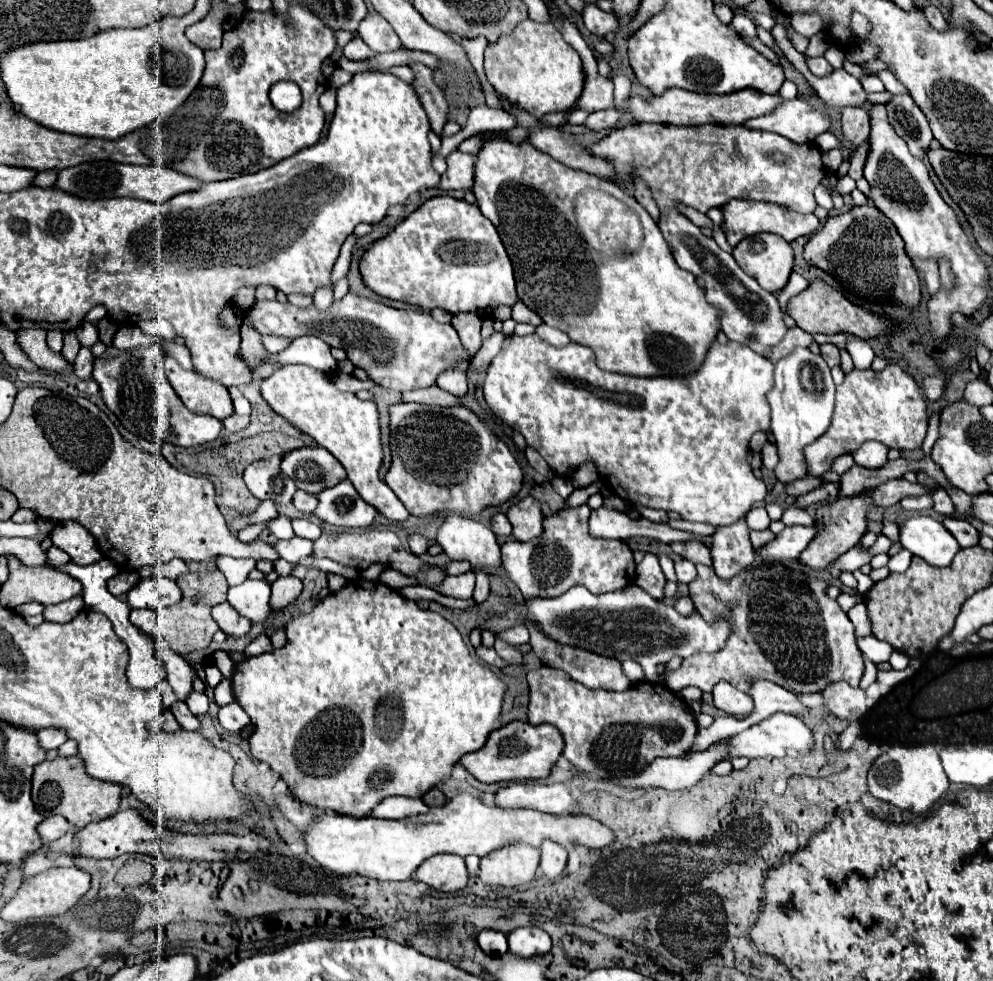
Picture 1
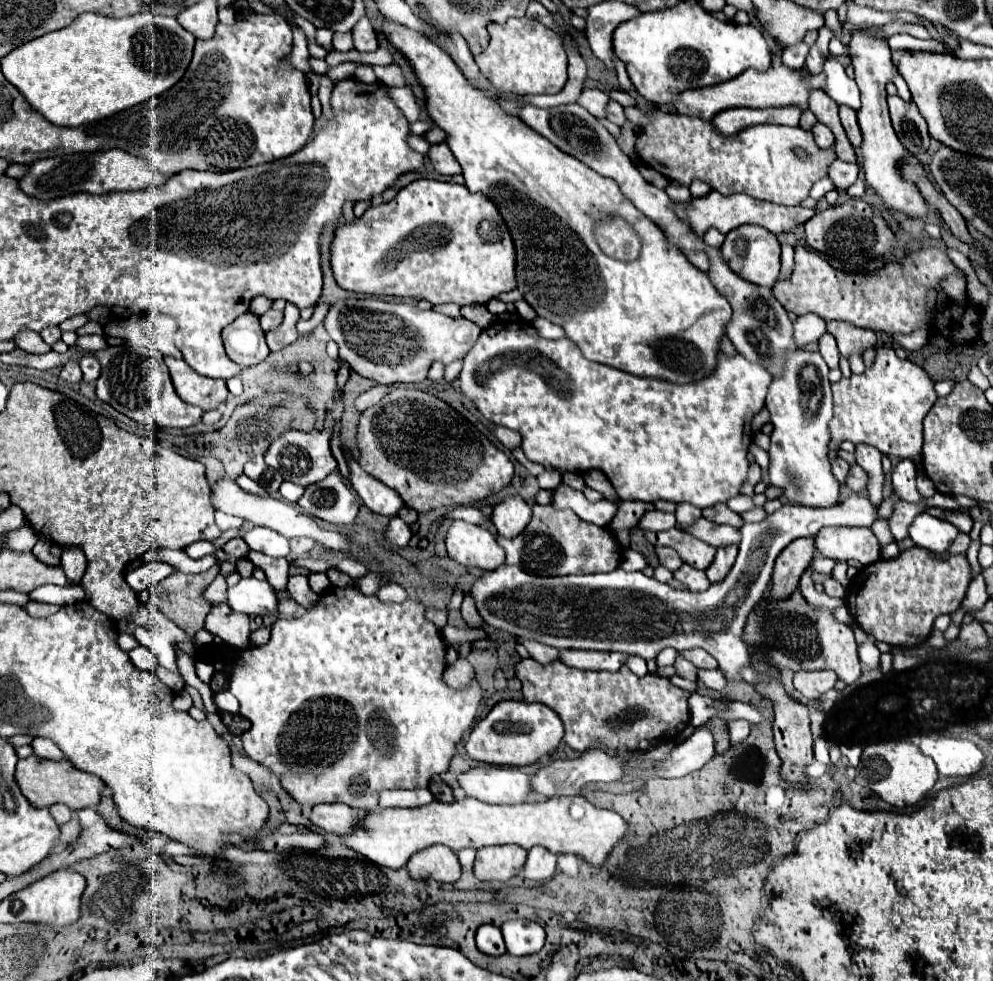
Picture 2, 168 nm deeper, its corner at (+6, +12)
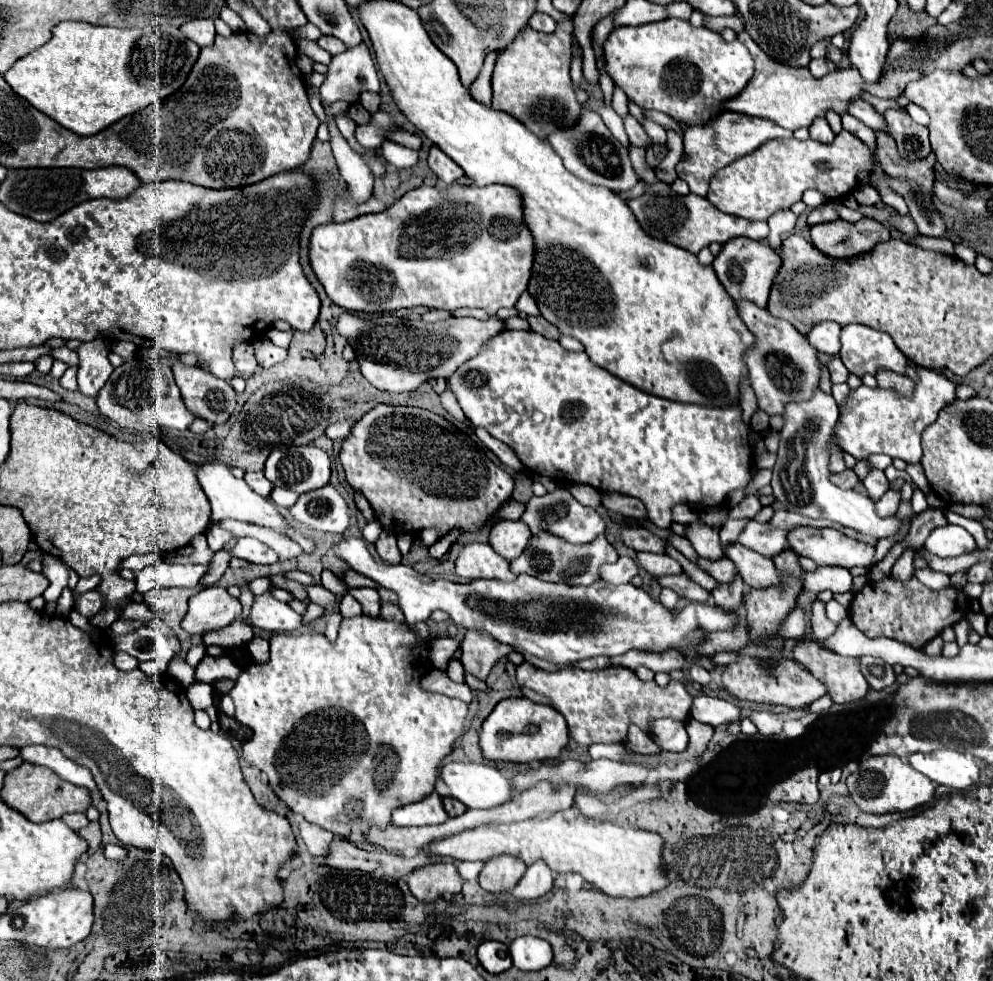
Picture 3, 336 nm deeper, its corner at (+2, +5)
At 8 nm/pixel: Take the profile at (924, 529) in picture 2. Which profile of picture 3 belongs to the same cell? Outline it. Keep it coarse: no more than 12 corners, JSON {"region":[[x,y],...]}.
{"region":[[948,523],[928,535],[924,549],[938,557],[972,553],[976,541]]}

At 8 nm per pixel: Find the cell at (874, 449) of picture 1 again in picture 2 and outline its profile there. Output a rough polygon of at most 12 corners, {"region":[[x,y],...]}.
{"region":[[856,446],[856,464],[868,474],[868,496],[882,502],[882,454],[874,446]]}

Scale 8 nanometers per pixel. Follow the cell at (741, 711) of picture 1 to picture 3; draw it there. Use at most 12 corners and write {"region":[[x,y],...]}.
{"region":[[700,665],[690,667],[690,679],[708,685],[710,673]]}

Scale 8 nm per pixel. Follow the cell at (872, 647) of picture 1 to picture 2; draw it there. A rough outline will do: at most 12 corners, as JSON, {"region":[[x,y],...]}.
{"region":[[872,640],[858,646],[860,662],[868,670],[880,668],[880,650]]}

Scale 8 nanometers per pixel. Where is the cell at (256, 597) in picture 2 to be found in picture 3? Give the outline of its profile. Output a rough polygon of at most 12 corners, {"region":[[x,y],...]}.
{"region":[[270,593],[254,597],[250,625],[294,631],[300,615]]}

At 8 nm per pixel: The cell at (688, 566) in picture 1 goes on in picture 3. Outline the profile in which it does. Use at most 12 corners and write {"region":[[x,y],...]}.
{"region":[[638,553],[640,565],[654,577],[678,575],[680,563],[670,555]]}

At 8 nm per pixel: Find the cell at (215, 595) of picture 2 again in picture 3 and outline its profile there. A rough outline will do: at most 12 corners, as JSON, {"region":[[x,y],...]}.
{"region":[[202,589],[190,599],[188,633],[222,629],[242,605],[226,589]]}

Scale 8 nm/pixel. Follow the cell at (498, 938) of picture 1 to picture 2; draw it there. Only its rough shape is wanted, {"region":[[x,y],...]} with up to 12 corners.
{"region":[[494,924],[476,932],[476,946],[488,956],[506,954],[502,932]]}

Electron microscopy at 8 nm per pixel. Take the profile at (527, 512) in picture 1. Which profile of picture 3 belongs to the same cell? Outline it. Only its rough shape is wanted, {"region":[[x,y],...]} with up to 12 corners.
{"region":[[496,521],[490,545],[512,561],[530,539],[524,521]]}

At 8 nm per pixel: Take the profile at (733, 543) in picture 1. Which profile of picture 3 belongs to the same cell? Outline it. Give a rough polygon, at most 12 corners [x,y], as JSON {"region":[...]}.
{"region":[[740,575],[720,583],[712,597],[720,607],[738,607],[744,595]]}

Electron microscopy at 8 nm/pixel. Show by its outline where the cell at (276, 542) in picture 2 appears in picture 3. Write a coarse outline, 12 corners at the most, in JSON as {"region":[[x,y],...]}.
{"region":[[238,539],[232,555],[250,563],[278,561],[278,555],[258,539]]}

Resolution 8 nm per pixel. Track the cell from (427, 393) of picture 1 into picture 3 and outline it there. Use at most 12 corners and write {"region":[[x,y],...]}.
{"region":[[344,419],[326,429],[330,439],[346,439],[354,419]]}

